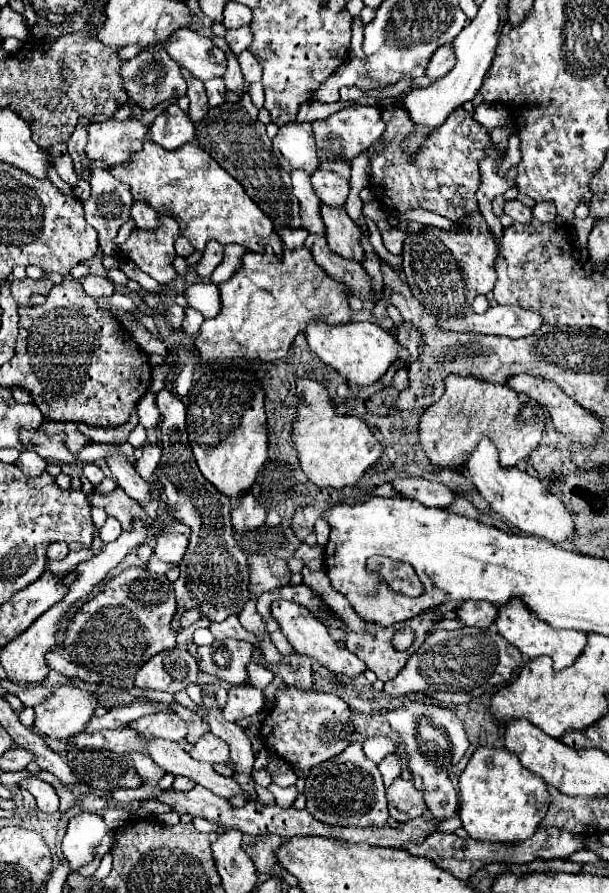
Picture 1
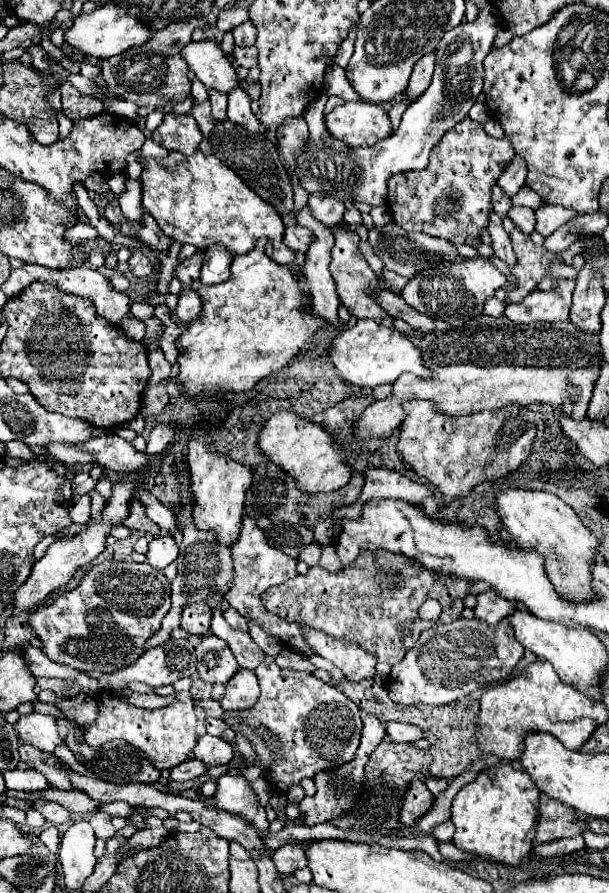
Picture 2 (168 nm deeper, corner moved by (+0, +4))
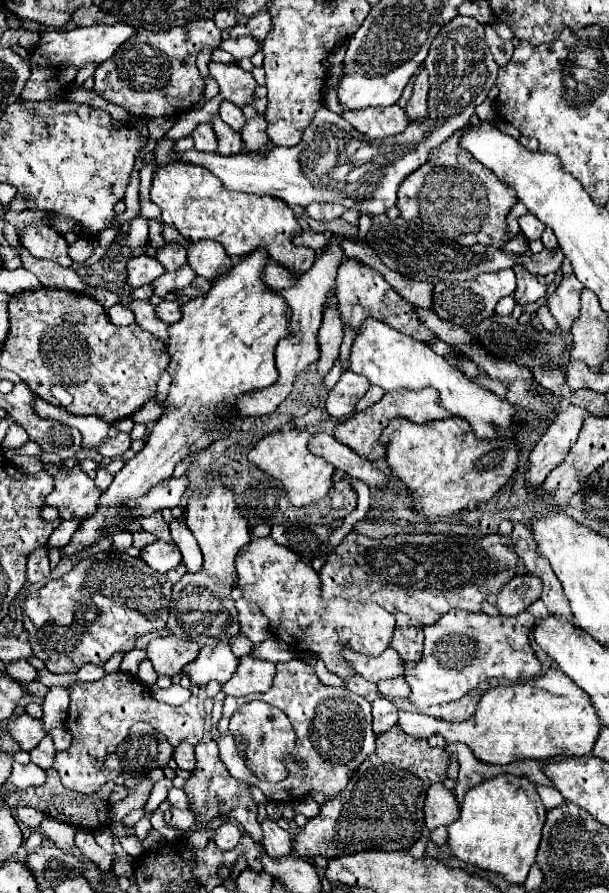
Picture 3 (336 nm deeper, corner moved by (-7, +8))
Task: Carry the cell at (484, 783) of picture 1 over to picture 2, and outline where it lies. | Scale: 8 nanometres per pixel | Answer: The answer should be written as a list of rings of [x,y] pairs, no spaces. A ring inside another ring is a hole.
[[[497,762],[489,766],[489,770],[483,770],[483,774],[479,774],[473,782],[469,782],[469,786],[463,786],[453,800],[451,822],[457,828],[453,844],[461,850],[493,858],[495,862],[517,866],[523,860],[523,856],[527,856],[533,848],[535,826],[539,818],[539,796],[541,792],[535,788],[535,784],[531,782],[529,774],[525,774],[523,768],[515,768],[511,762]]]

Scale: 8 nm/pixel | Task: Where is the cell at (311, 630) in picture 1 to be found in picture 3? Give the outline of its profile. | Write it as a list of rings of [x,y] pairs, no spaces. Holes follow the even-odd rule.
[[[388,648],[380,656],[370,658],[362,654],[354,654],[352,650],[344,650],[344,658],[354,666],[354,670],[368,682],[380,682],[384,678],[404,676],[404,660],[396,654],[396,650]]]

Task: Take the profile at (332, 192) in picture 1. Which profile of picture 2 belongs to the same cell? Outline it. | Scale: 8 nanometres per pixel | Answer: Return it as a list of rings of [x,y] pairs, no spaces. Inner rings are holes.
[[[309,194],[307,206],[311,208],[313,216],[327,226],[339,224],[343,218],[343,212],[345,212],[343,202],[337,202],[337,198],[333,198],[329,194]]]

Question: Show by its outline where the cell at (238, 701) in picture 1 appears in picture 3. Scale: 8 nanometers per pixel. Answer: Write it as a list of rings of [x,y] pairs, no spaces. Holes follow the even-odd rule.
[[[252,654],[238,660],[238,668],[232,678],[222,686],[224,694],[230,696],[248,696],[254,692],[268,692],[274,680],[276,668],[274,662],[256,658]]]

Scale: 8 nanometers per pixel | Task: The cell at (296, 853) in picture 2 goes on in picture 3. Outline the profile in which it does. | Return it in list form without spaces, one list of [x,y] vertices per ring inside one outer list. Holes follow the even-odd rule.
[[[396,724],[384,734],[376,736],[376,752],[370,754],[364,764],[356,768],[352,778],[348,780],[348,786],[336,796],[324,802],[320,806],[320,814],[316,818],[310,818],[308,824],[302,828],[294,842],[294,850],[302,858],[314,858],[318,854],[324,854],[328,858],[338,858],[362,850],[408,850],[416,840],[422,838],[424,832],[424,798],[426,790],[432,782],[444,780],[446,770],[450,764],[450,756],[444,748],[432,748],[424,738],[416,738],[410,734],[404,734],[400,726]]]

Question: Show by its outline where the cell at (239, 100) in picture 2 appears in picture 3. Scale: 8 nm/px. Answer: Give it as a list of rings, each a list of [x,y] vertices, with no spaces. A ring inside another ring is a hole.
[[[260,114],[256,118],[252,118],[252,120],[248,120],[240,134],[242,134],[242,140],[244,140],[248,152],[262,150],[270,140],[268,134],[266,134],[266,120]]]

